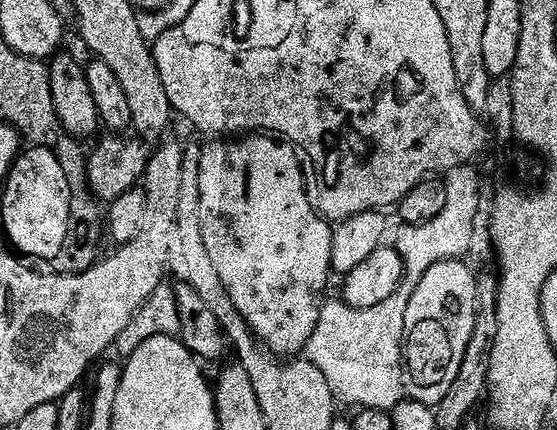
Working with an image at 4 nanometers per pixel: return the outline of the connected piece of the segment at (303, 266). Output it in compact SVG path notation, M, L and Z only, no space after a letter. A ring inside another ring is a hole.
M253 137L252 140L241 141L235 144L225 144L222 141L211 141L204 146L203 160L199 166L199 192L201 193L201 225L205 233L205 245L209 249L209 257L221 276L221 281L233 297L233 305L237 305L237 313L249 324L256 339L276 357L295 357L306 352L307 343L313 337L319 321L319 308L324 302L322 291L326 289L327 282L333 278L331 262L333 261L333 237L335 236L332 224L328 223L316 211L307 195L303 184L303 164L298 151L289 145L281 145L277 141L265 141L265 138Z

